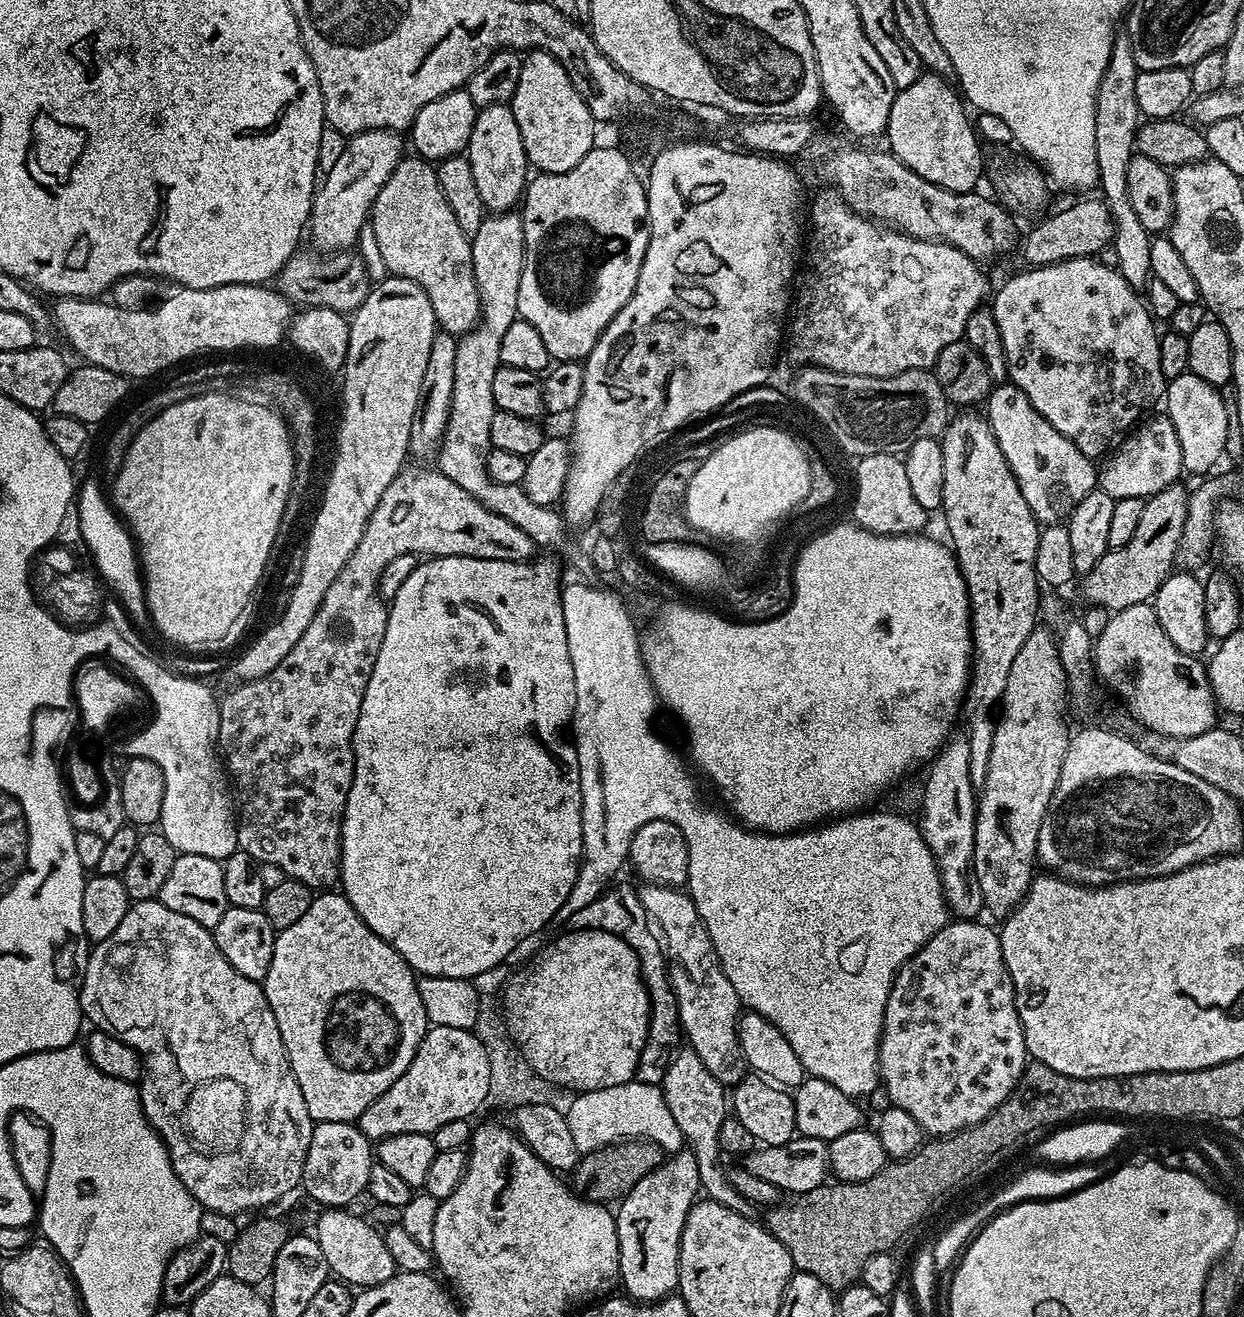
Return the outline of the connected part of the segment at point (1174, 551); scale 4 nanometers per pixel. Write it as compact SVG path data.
M1180 482L1171 484L1166 486L1166 490L1147 497L1134 538L1130 538L1126 546L1109 550L1094 570L1083 573L1084 596L1089 605L1114 613L1126 610L1126 606L1147 604L1155 597L1162 582L1172 575L1178 560L1184 513L1188 510L1190 495L1189 489L1184 489L1182 485Z

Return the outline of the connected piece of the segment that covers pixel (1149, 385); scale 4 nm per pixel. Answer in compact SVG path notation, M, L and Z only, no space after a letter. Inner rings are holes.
M1073 256L1070 260L1060 260L1057 264L1044 264L1040 268L1029 267L1028 272L1020 272L1017 276L1012 276L1000 289L995 289L994 299L990 307L994 318L998 322L998 330L1002 334L1002 346L1005 348L1005 362L1008 368L1007 379L1013 384L1017 384L1030 398L1034 410L1054 426L1082 454L1093 458L1104 458L1109 455L1119 445L1120 441L1135 429L1136 425L1145 419L1146 413L1165 395L1166 377L1162 374L1162 362L1158 362L1158 346L1160 345L1160 336L1156 327L1157 321L1151 312L1148 311L1147 303L1142 299L1141 293L1127 284L1126 278L1113 265L1101 264L1099 259L1090 256Z

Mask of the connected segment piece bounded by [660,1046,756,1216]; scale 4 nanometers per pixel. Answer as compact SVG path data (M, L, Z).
M689 1047L679 1049L672 1057L665 1077L660 1085L666 1106L674 1117L674 1122L682 1130L687 1145L692 1149L698 1164L701 1191L720 1205L744 1215L753 1215L756 1210L751 1200L733 1188L727 1179L727 1167L722 1164L722 1149L720 1146L720 1132L722 1122L728 1115L728 1096L725 1085L718 1082L710 1070L706 1069L702 1060Z

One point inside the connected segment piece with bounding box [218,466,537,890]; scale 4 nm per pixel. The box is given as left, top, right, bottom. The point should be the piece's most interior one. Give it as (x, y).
(286, 738)

